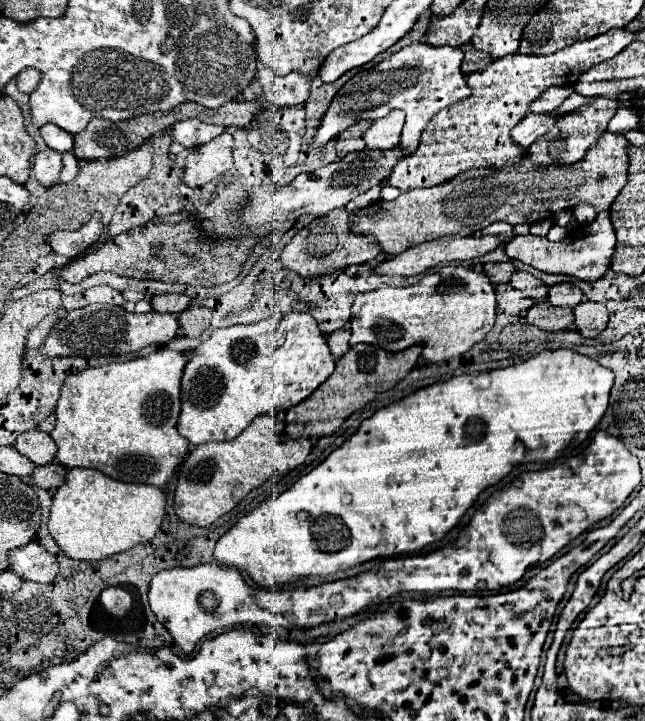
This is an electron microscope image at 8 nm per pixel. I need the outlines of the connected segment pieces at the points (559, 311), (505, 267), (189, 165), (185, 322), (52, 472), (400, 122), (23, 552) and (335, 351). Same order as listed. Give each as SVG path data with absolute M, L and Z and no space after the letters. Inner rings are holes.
M542 303L526 311L526 323L544 331L562 331L574 323L574 313L572 309L550 307L548 303Z
M510 261L508 263L486 263L484 265L484 273L488 275L488 279L490 279L492 285L510 283L512 271L514 271L514 265Z
M224 131L222 135L214 137L210 143L192 149L186 157L186 165L180 181L188 187L200 187L230 171L234 165L232 141L234 137L228 131Z
M192 305L186 311L178 313L178 323L186 337L198 337L202 331L210 327L210 319L212 319L210 309L200 305Z
M48 463L48 465L40 465L32 471L32 481L46 491L56 491L64 483L66 473L68 473L68 469L64 465Z
M392 109L384 119L376 119L364 133L368 149L388 151L400 145L400 133L404 127L404 111Z
M32 541L8 553L10 569L24 581L50 583L58 573L58 561L40 543Z
M346 327L328 335L328 347L336 359L348 351L348 339L350 339L350 329Z

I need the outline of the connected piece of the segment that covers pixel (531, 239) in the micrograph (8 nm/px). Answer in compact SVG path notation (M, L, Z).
M602 211L590 225L580 229L576 227L572 233L566 235L566 239L558 243L552 243L546 237L536 237L536 235L524 235L524 237L516 235L506 243L504 249L510 259L518 259L524 265L530 265L538 271L562 273L582 281L596 281L606 273L614 253L614 245L616 245L616 237L614 237L614 227L610 223L610 215L608 211Z

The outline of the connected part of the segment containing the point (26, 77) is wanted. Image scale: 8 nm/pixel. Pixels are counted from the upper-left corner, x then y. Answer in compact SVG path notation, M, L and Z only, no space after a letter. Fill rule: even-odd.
M24 69L24 71L18 73L18 77L16 77L16 87L18 87L18 91L22 91L22 93L32 93L32 91L36 89L38 81L40 81L40 73L38 73L36 69Z

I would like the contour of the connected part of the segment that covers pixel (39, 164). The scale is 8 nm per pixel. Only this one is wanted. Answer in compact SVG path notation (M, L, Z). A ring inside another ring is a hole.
M40 151L34 155L34 175L44 187L54 187L60 183L60 173L62 173L62 159L60 153L56 151Z

